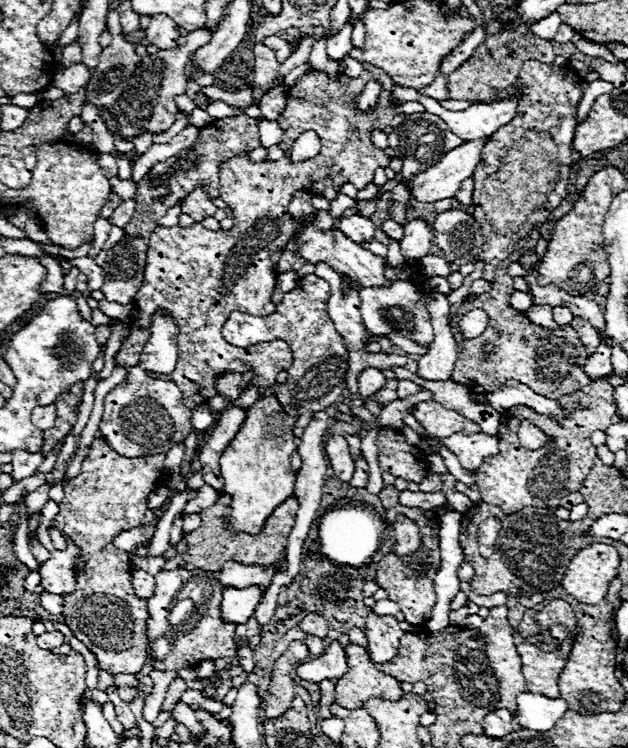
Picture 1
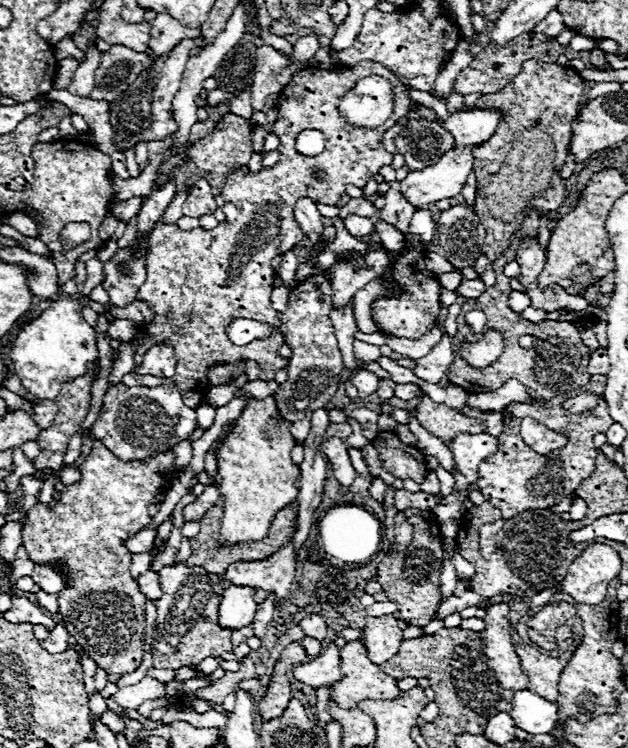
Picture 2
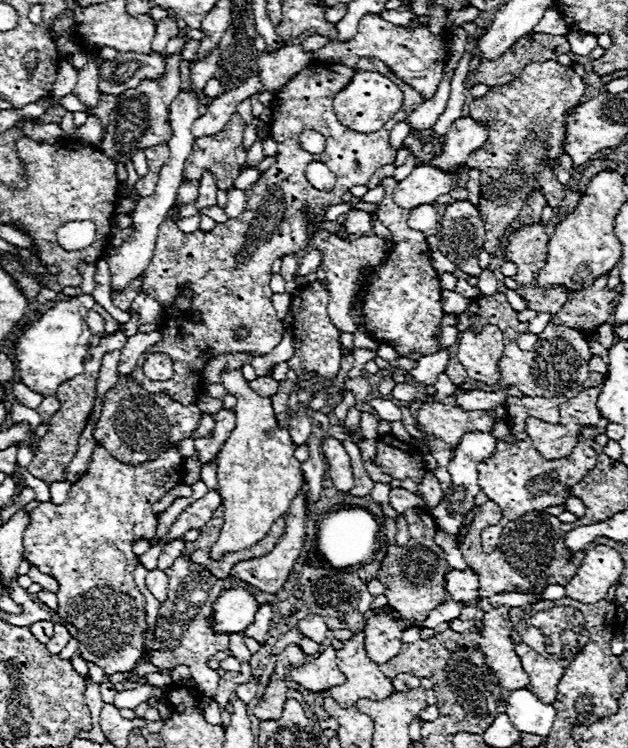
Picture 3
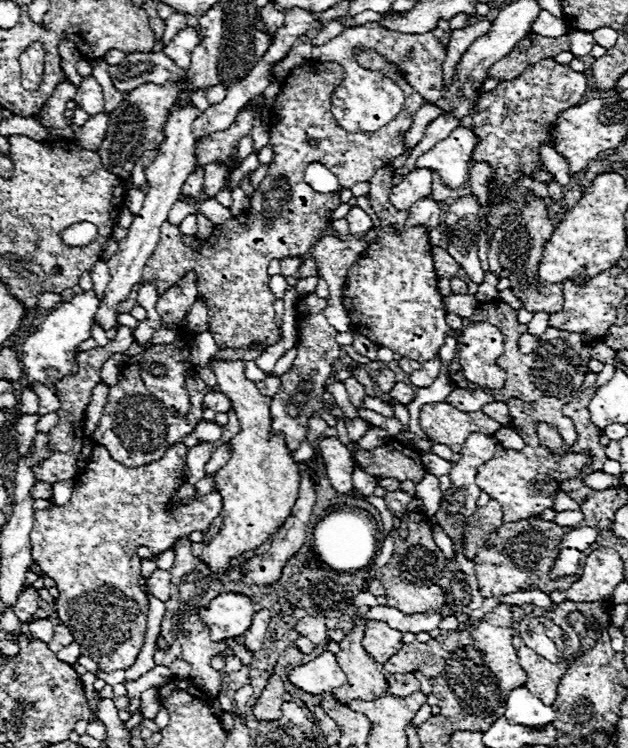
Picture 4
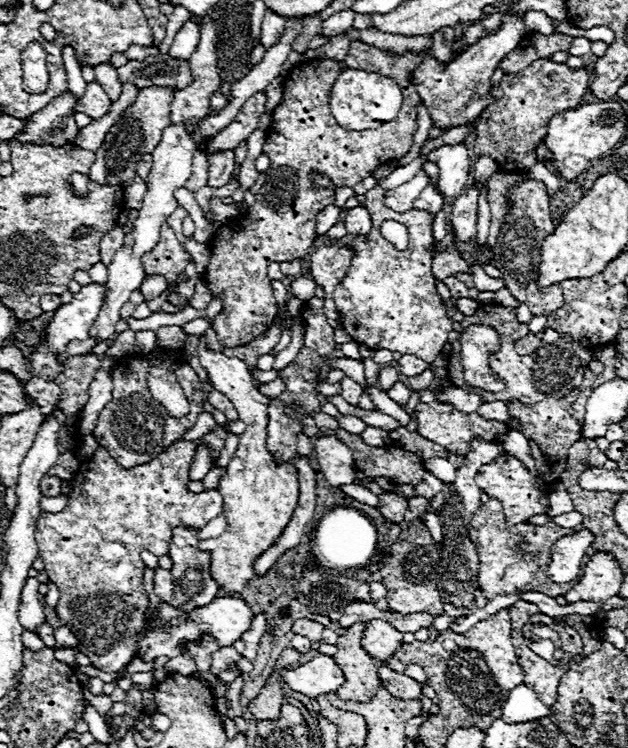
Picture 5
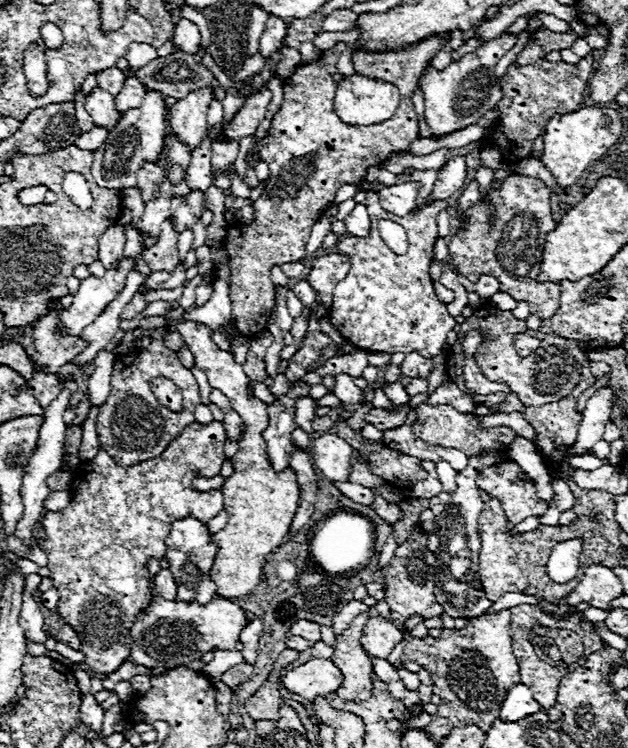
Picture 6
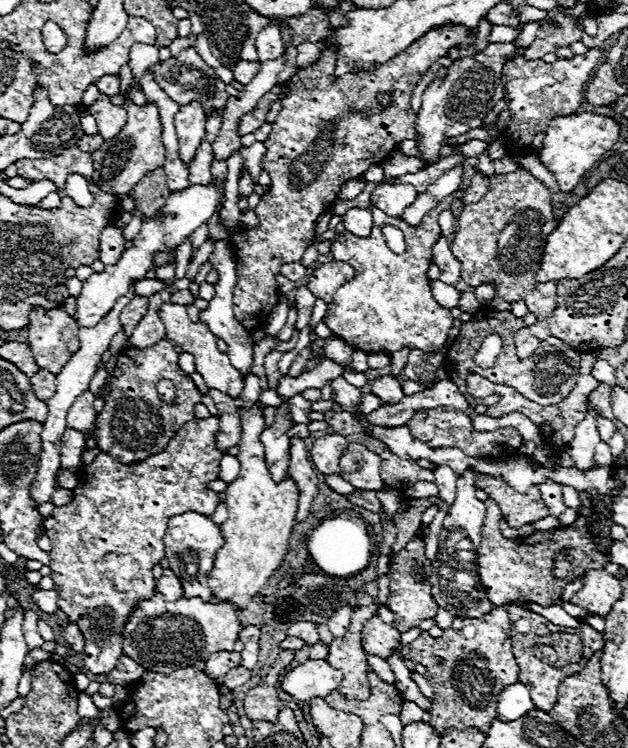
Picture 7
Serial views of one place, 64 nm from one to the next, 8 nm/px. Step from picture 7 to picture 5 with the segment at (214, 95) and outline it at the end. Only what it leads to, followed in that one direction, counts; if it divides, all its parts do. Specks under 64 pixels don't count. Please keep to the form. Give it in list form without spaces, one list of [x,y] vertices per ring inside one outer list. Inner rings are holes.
[[[168,54],[148,56],[144,62],[128,62],[118,68],[118,76],[122,82],[134,82],[138,88],[158,86],[184,90],[192,84],[192,70],[188,60],[178,60]]]

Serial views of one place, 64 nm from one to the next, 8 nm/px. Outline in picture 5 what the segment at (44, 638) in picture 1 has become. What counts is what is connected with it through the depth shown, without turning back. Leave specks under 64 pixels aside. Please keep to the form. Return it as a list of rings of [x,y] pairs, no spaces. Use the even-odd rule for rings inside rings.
[[[60,626],[54,630],[54,638],[56,638],[56,648],[76,648],[78,640],[76,636],[70,632],[68,626]]]

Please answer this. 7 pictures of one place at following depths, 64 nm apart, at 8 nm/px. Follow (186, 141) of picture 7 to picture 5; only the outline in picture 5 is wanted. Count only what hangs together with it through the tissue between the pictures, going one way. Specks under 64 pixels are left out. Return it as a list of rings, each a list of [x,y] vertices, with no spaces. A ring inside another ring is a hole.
[[[204,18],[204,26],[200,28],[202,38],[200,44],[196,48],[196,52],[190,56],[190,68],[194,72],[194,84],[190,84],[188,88],[180,90],[174,94],[174,100],[170,104],[170,120],[172,124],[184,124],[184,128],[188,130],[190,136],[196,134],[200,120],[204,120],[210,112],[210,96],[220,90],[220,76],[218,76],[218,66],[216,66],[216,48],[214,48],[214,40],[216,40],[216,30],[212,26],[212,18]]]

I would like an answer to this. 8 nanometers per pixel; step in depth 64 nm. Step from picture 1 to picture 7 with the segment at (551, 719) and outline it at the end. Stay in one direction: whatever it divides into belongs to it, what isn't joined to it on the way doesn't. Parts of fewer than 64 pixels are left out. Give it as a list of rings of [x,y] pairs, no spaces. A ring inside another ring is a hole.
[[[516,682],[506,686],[500,694],[498,694],[498,702],[496,702],[496,712],[500,720],[516,720],[520,716],[524,716],[528,710],[532,710],[532,698],[530,692],[524,684]]]

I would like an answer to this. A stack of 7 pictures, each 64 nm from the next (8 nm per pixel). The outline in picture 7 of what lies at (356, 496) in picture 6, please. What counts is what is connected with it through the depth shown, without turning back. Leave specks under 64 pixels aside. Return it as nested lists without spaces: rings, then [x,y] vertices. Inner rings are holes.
[[[328,474],[328,476],[324,476],[324,480],[326,480],[326,484],[328,484],[334,492],[338,492],[338,494],[348,494],[348,492],[354,492],[354,490],[356,490],[356,488],[350,486],[346,480],[342,480],[338,474]]]

